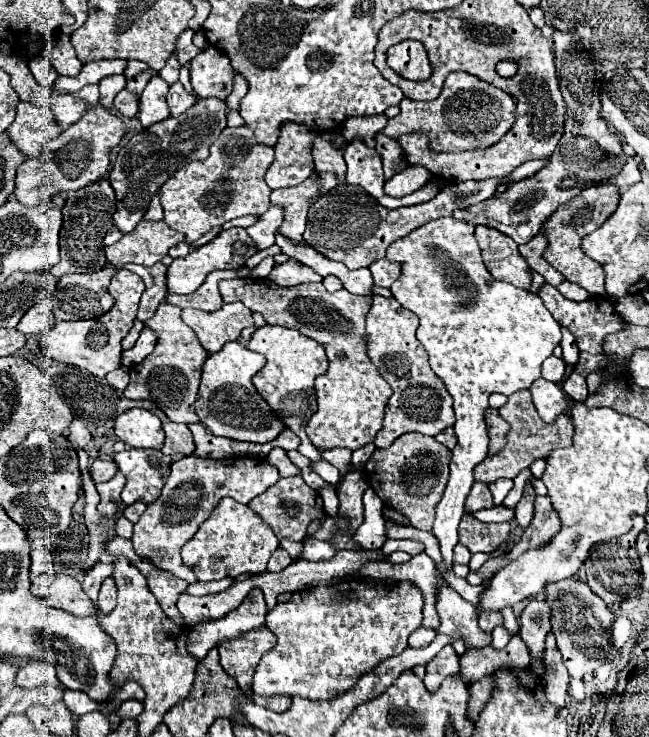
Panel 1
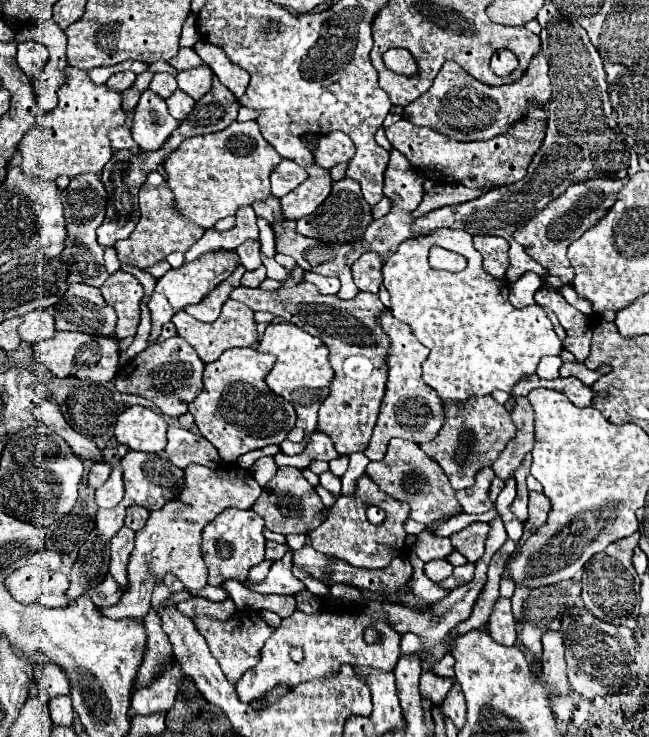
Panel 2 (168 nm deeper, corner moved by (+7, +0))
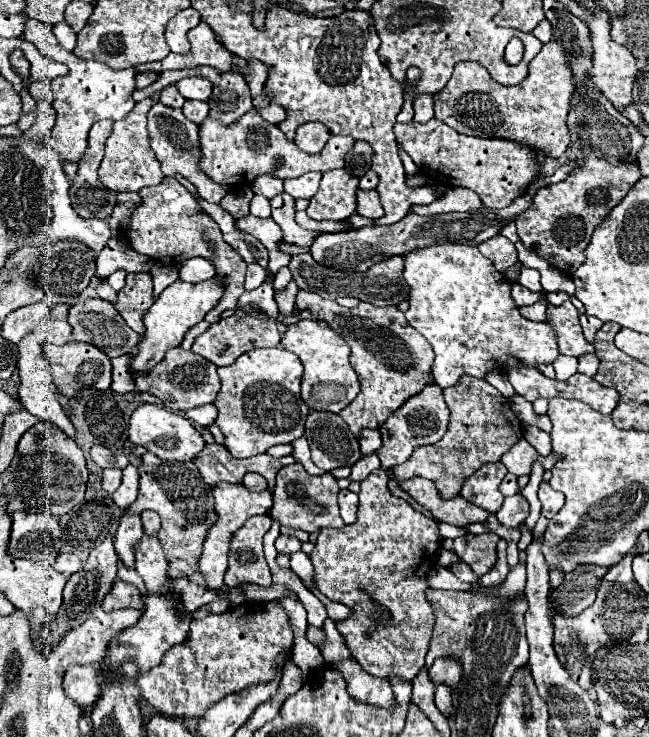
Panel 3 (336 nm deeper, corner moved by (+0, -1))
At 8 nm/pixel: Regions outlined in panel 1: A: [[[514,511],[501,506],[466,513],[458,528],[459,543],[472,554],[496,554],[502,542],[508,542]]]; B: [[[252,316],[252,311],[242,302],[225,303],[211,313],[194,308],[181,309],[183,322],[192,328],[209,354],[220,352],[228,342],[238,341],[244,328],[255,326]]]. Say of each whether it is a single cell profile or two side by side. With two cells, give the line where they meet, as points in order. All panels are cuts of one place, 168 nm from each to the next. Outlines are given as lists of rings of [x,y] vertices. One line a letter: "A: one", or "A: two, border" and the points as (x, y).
A: two, border (472, 515), (485, 522), (500, 522), (504, 520), (511, 522)
B: one

